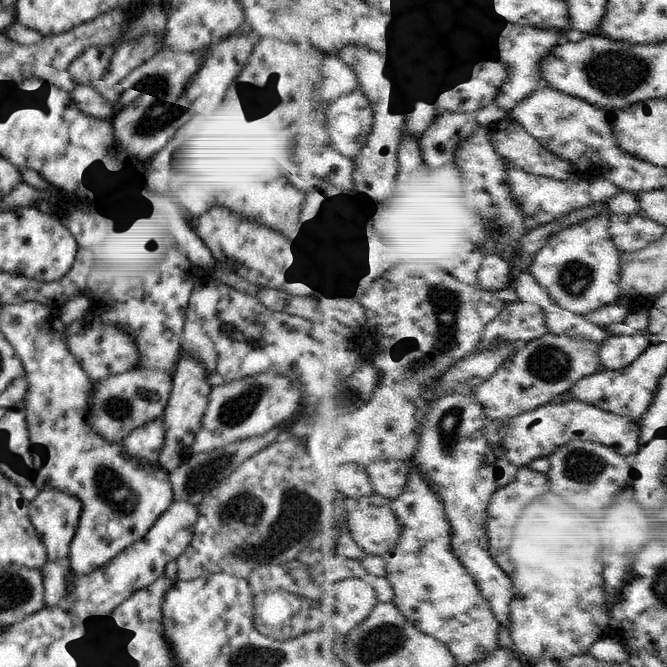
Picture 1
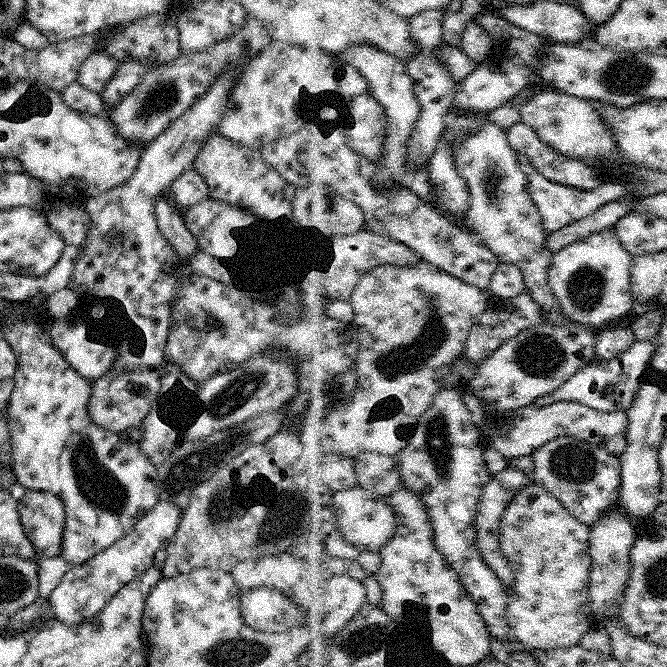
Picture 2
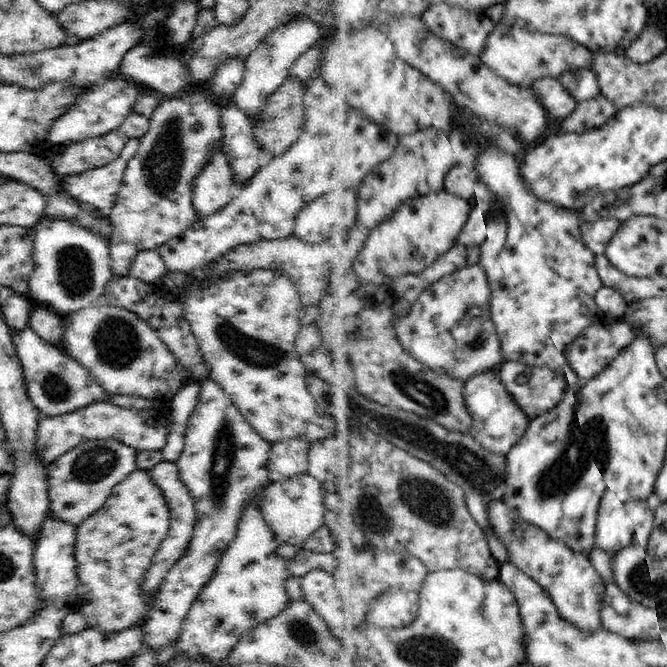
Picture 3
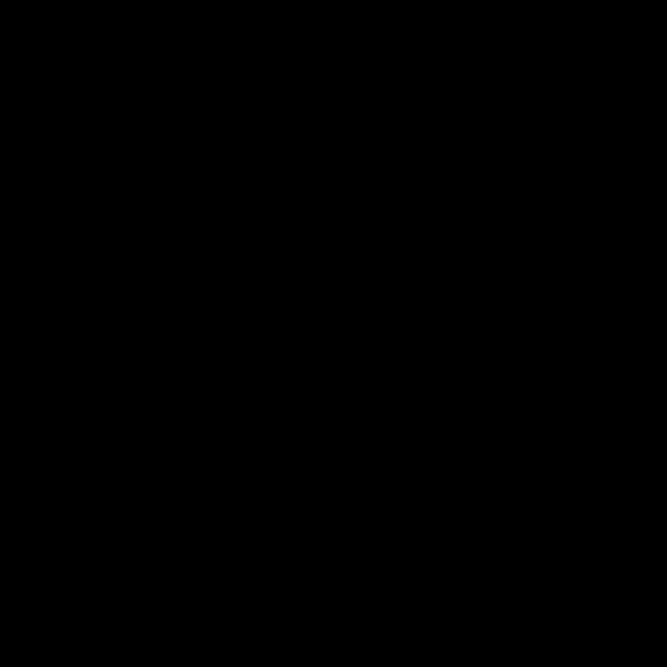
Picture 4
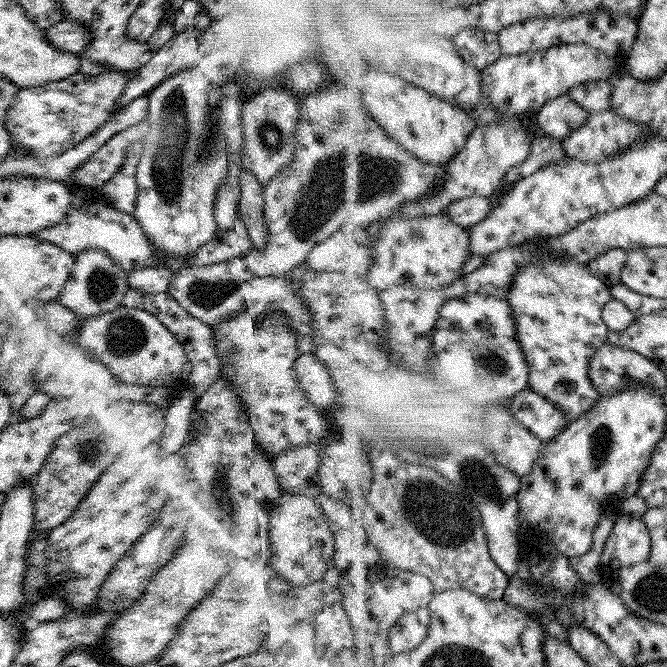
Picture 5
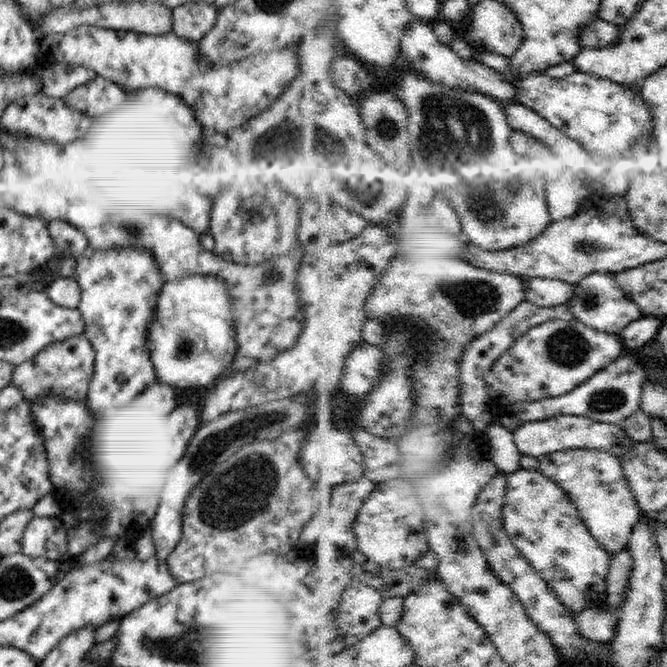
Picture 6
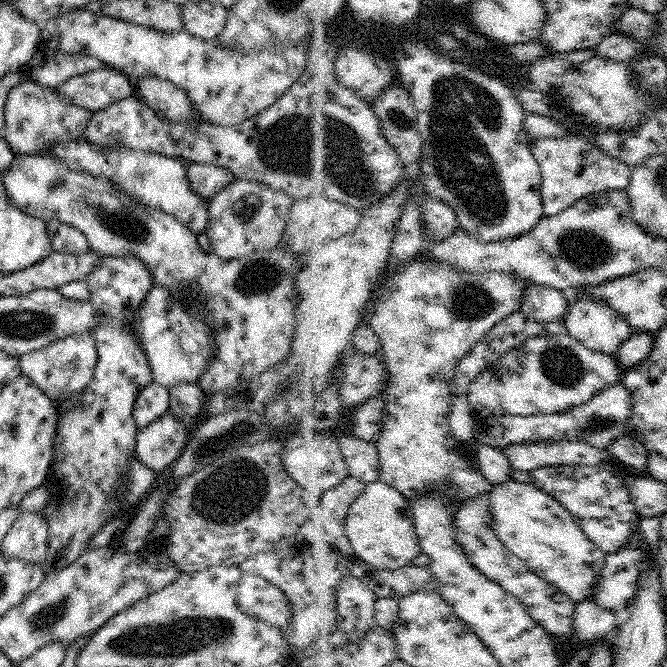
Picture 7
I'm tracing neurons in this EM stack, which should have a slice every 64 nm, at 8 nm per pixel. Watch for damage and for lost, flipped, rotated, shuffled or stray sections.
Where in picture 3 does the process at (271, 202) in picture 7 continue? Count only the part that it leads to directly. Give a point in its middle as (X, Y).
(419, 232)

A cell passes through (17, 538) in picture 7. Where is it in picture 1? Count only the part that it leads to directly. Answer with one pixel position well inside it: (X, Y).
(54, 516)

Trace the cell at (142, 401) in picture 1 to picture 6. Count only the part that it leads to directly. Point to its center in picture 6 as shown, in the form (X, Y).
(158, 401)

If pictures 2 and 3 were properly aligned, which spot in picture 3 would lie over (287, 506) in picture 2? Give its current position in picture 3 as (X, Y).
(371, 503)

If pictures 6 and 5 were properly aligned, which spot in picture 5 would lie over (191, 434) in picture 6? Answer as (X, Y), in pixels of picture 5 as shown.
(490, 448)

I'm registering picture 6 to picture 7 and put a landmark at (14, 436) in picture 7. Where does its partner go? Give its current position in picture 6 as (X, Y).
(13, 455)

